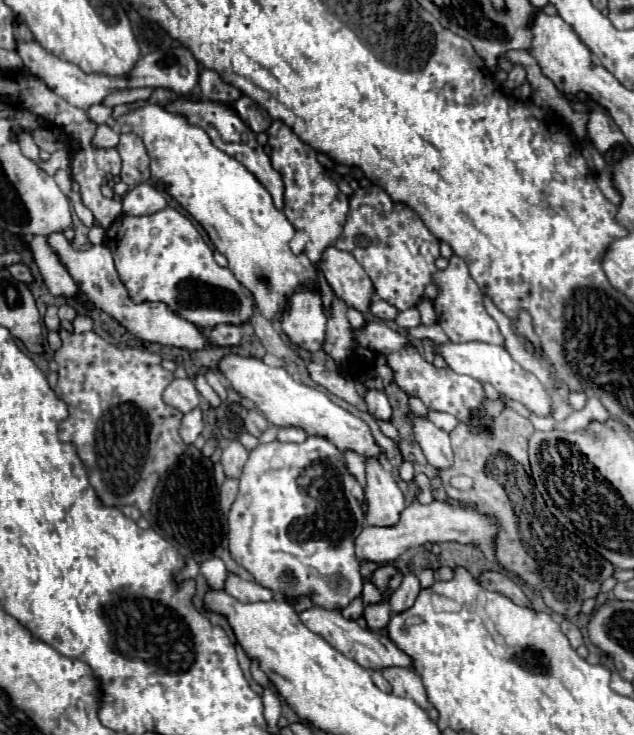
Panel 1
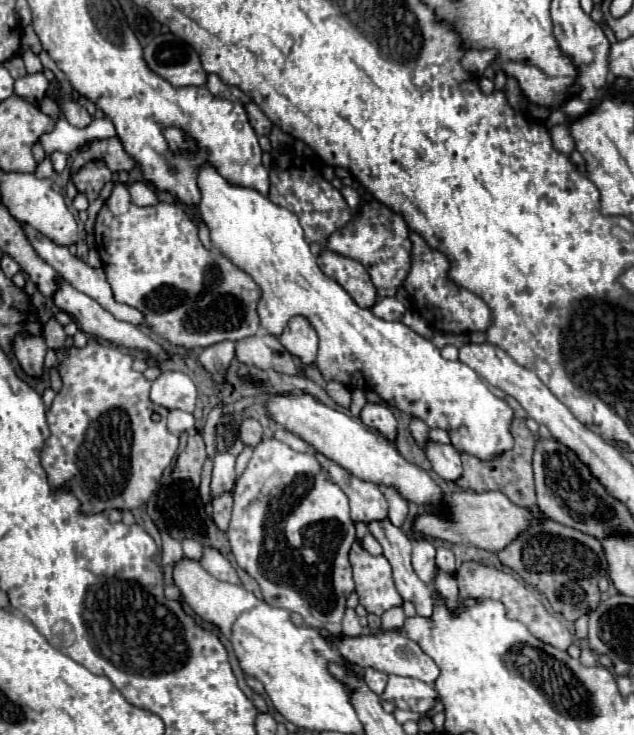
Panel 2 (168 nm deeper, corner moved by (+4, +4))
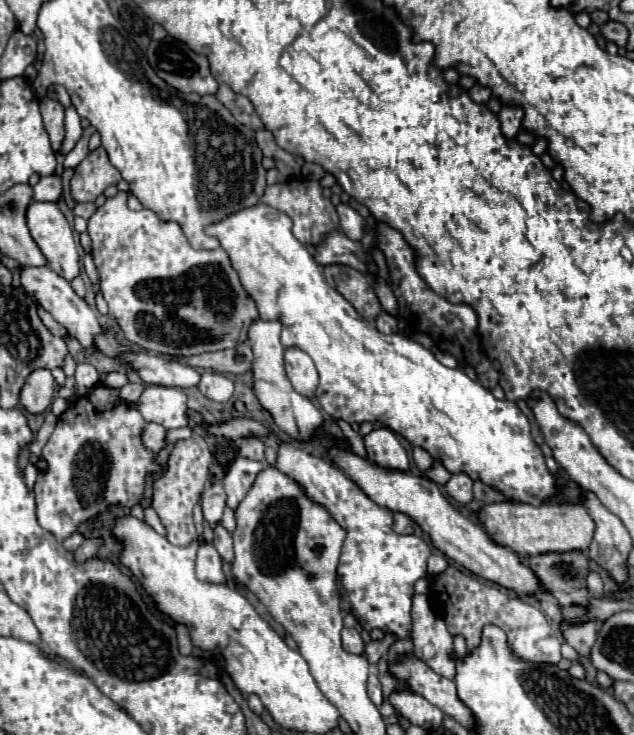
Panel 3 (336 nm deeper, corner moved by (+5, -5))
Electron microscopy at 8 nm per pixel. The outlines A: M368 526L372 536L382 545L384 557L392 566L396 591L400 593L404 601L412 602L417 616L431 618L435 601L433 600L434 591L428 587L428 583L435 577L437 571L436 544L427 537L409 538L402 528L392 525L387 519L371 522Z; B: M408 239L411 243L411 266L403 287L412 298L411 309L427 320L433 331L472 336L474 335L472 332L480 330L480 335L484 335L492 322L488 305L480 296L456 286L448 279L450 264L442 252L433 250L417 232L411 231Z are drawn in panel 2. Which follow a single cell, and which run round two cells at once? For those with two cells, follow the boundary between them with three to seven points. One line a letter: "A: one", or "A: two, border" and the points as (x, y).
A: two, border (411, 538), (411, 567), (427, 583)
B: one

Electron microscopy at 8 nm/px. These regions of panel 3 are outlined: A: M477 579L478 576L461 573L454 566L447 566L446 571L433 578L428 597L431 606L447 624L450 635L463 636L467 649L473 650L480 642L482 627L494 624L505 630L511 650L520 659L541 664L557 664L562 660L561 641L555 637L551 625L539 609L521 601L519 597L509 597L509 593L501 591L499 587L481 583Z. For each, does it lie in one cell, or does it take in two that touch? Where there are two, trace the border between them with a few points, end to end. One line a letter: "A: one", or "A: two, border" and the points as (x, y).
A: one

